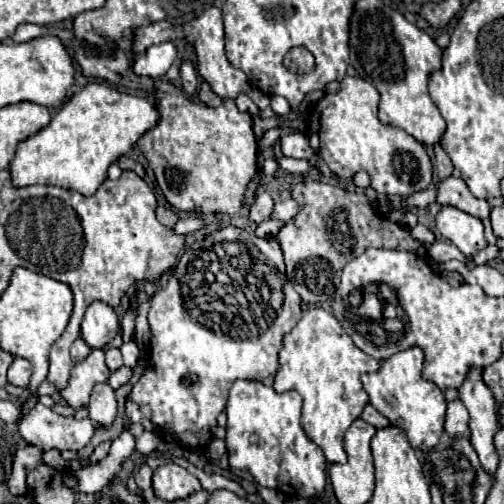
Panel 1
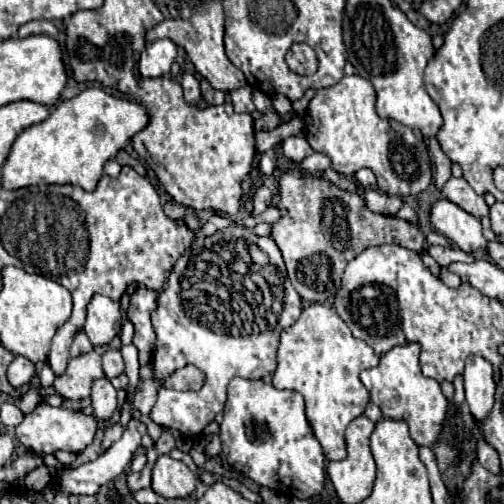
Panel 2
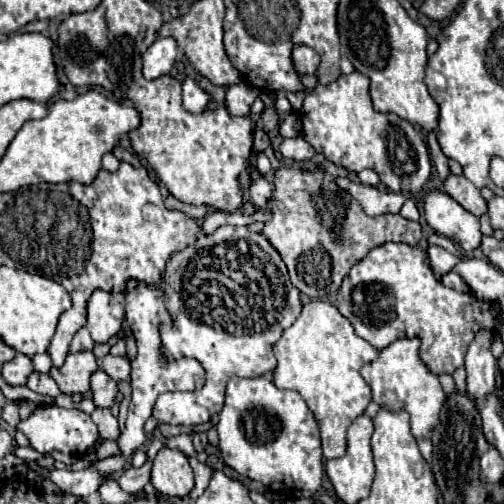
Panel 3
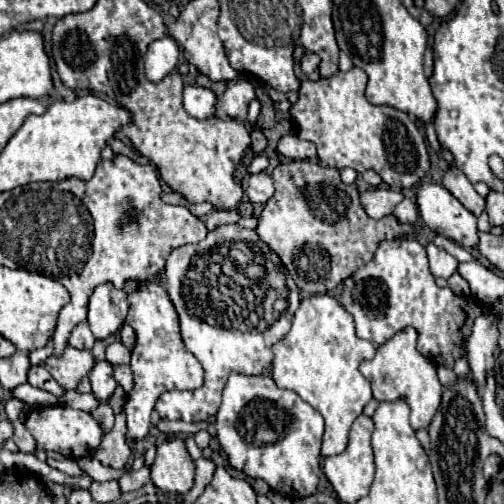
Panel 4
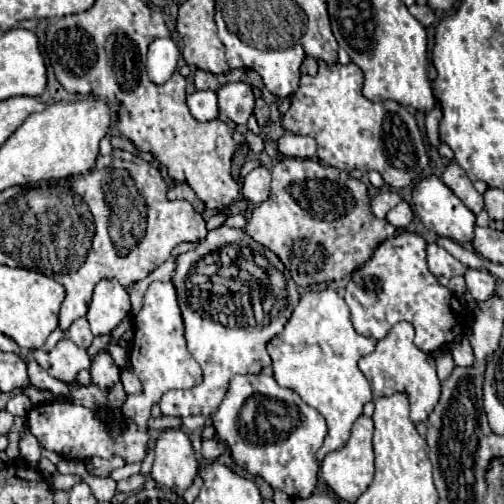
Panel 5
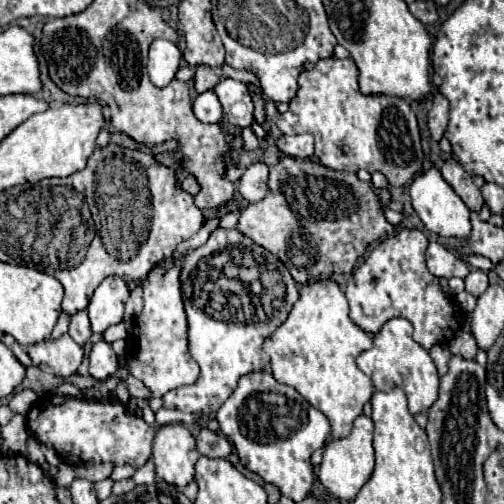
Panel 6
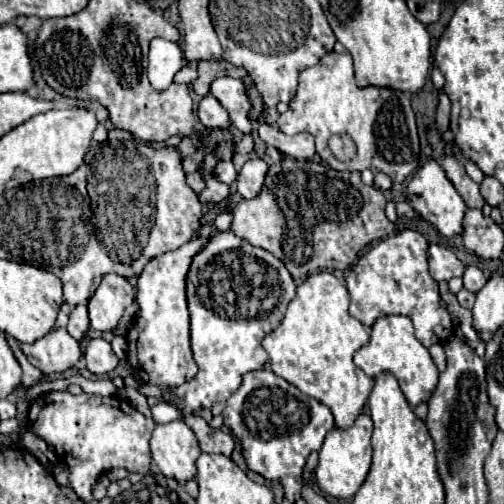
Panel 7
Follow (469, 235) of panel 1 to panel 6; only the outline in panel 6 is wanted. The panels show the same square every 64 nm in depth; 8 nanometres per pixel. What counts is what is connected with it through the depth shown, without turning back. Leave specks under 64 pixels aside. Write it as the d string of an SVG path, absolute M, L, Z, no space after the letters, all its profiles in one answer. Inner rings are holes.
M428 168L422 174L418 174L414 178L414 182L410 184L410 198L412 198L412 206L416 210L416 214L420 216L420 220L424 222L424 226L438 234L438 236L456 236L456 238L466 238L470 232L470 210L466 208L466 204L462 202L462 198L454 192L454 188L442 178L438 168Z

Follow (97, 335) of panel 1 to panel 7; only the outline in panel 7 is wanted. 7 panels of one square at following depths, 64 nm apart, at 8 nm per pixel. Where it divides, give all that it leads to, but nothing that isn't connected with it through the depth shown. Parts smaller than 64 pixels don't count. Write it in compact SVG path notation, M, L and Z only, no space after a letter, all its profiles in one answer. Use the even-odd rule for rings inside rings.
M106 274L90 298L90 328L96 332L106 332L116 328L124 314L124 308L134 300L134 286L120 274Z

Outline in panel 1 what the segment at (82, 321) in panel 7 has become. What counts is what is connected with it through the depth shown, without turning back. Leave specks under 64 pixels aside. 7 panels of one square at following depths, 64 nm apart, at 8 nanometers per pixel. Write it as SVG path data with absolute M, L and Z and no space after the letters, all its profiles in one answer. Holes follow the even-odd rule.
M76 338L74 344L72 344L72 350L70 350L70 356L74 362L82 362L88 354L90 354L92 348L88 348L88 344L82 340L82 338Z

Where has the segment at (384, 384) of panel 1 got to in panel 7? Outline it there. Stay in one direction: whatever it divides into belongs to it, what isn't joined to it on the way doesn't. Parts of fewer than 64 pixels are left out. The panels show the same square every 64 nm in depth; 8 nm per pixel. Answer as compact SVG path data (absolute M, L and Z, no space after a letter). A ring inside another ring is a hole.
M400 314L382 316L380 320L376 320L376 324L372 324L370 342L356 350L354 364L372 378L384 370L392 372L398 378L398 384L412 408L430 398L430 394L436 388L436 380L438 380L438 368L434 366L428 350L416 340L412 320Z

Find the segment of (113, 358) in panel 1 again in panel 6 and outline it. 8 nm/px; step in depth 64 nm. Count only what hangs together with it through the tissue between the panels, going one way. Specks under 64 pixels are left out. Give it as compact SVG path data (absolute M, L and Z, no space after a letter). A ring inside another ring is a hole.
M128 376L126 382L128 382L128 390L130 390L132 396L136 396L136 398L150 398L148 388L140 380L136 380L134 376Z

